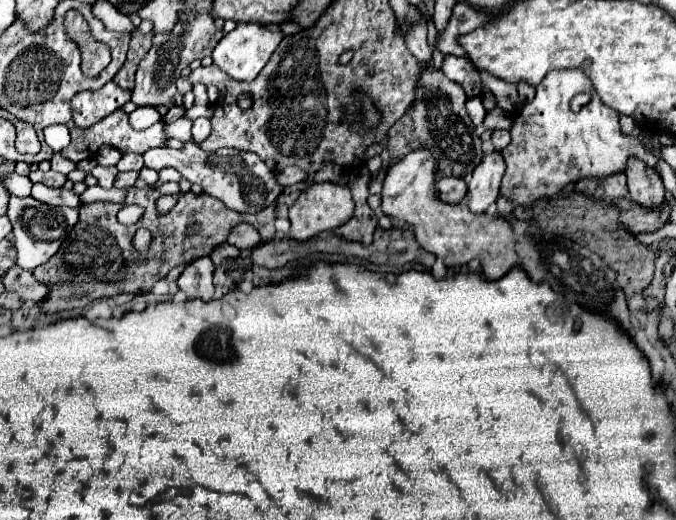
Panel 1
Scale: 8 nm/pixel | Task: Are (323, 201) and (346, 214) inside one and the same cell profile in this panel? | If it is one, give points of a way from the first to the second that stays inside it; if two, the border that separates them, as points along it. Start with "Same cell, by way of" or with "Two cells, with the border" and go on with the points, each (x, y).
Same cell, by way of (339, 201)

